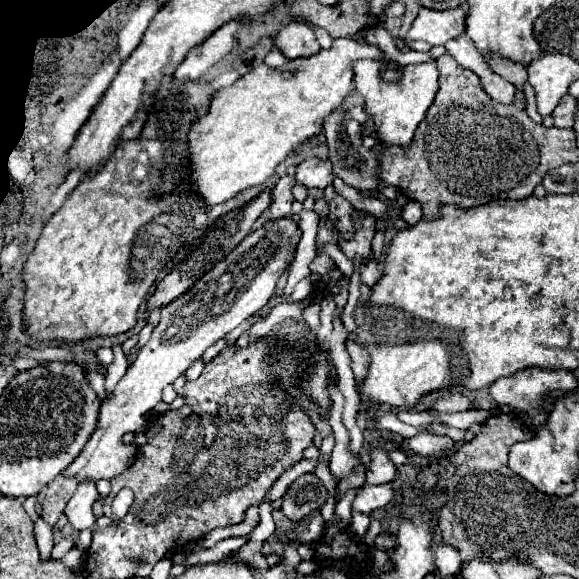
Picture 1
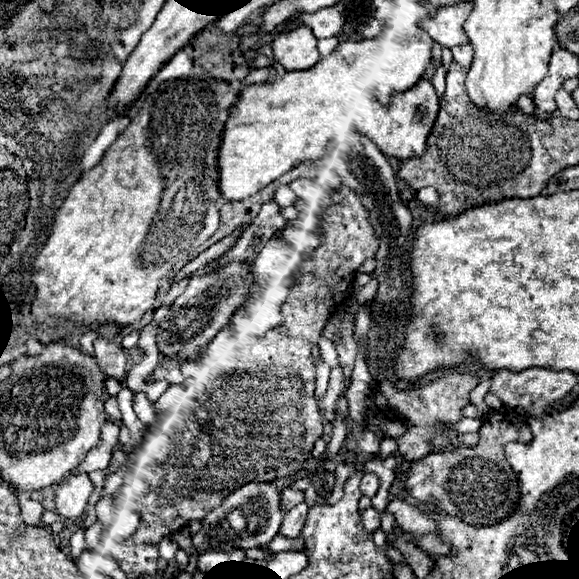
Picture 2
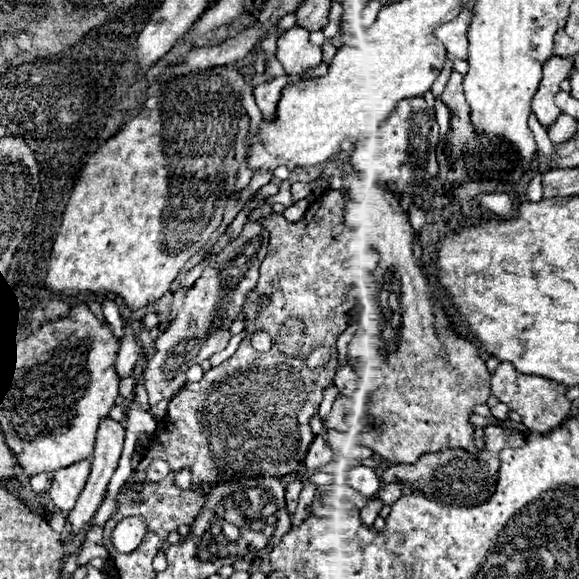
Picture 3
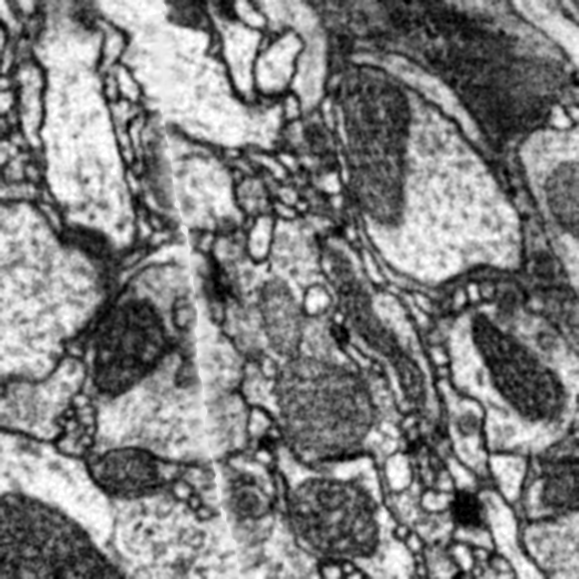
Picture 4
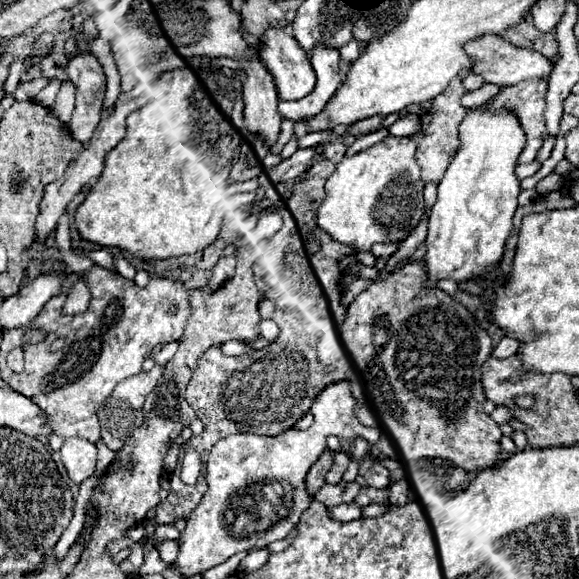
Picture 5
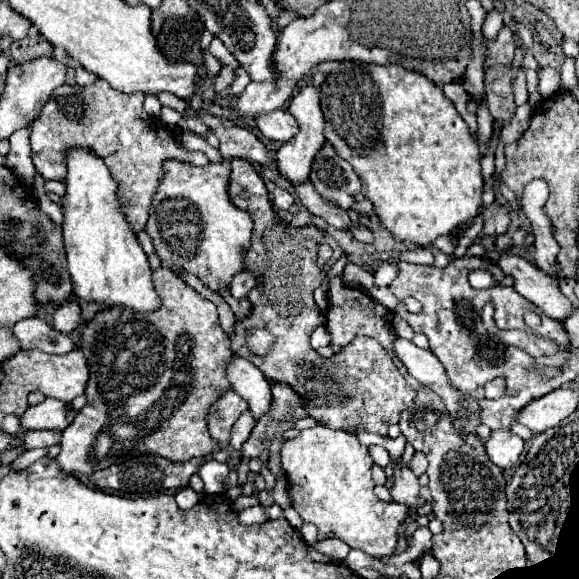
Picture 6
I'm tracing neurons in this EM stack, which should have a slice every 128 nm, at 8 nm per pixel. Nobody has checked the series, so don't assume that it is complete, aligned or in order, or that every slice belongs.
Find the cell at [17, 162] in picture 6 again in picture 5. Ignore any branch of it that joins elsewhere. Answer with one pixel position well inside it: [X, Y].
[566, 72]

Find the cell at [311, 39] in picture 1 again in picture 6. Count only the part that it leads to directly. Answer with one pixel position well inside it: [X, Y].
[424, 27]

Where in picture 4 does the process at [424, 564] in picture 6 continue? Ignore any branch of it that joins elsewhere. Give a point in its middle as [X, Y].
[435, 530]

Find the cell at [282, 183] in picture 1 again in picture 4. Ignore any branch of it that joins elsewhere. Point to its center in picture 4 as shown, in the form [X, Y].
[376, 323]

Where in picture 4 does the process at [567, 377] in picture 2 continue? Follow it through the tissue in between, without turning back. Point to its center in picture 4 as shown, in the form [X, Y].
[27, 407]

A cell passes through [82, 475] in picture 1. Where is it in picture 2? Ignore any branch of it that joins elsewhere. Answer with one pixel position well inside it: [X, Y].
[198, 315]

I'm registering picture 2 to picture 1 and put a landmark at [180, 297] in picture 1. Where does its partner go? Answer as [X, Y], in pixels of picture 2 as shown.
[177, 302]

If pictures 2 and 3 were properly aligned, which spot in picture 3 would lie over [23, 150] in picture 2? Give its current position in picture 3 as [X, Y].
[26, 150]

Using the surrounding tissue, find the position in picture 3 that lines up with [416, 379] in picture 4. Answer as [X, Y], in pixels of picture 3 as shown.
[163, 378]

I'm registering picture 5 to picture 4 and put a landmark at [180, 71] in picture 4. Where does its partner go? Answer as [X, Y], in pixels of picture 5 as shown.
[385, 66]

